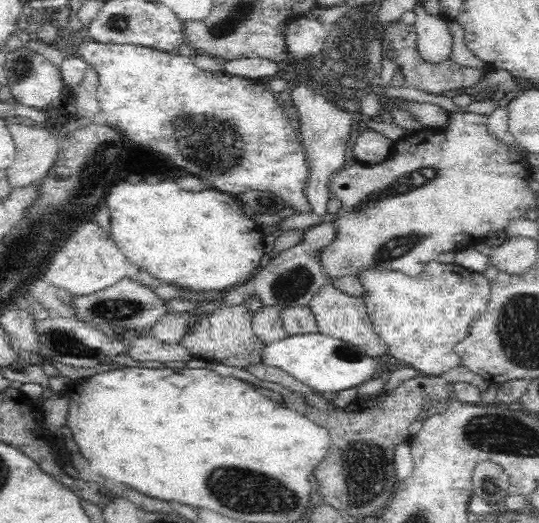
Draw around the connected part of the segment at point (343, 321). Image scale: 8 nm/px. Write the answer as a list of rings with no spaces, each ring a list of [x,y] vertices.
[[[328,284],[320,288],[308,305],[317,318],[319,332],[324,336],[333,336],[346,341],[371,357],[382,356],[389,352],[388,345],[378,336],[378,333],[374,332],[364,297],[350,296],[338,290],[334,285]]]

